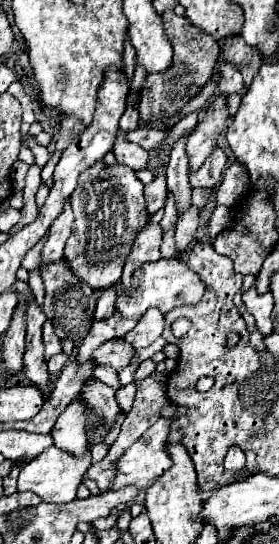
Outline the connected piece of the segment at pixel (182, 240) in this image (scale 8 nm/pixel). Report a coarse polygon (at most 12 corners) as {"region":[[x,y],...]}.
{"region":[[192,205],[178,217],[178,251],[188,249],[194,241],[200,209]]}

